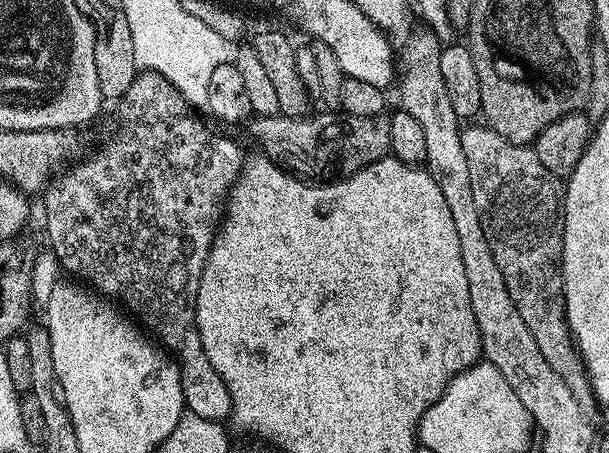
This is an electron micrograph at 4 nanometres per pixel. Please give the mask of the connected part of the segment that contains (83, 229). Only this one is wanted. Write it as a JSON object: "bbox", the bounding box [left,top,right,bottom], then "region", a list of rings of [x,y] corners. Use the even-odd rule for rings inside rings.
{"bbox":[42,70,244,423],"region":[[[144,70],[136,74],[129,90],[116,102],[113,113],[123,113],[123,133],[117,135],[112,130],[108,137],[112,141],[123,141],[123,137],[143,137],[143,133],[151,133],[151,149],[159,149],[159,145],[187,145],[187,149],[191,149],[191,157],[219,157],[219,165],[211,165],[207,173],[227,173],[227,177],[207,177],[207,173],[203,173],[203,165],[155,165],[155,161],[151,161],[155,153],[147,153],[147,149],[139,149],[139,153],[135,153],[135,161],[127,161],[131,153],[111,149],[111,157],[107,157],[107,153],[99,147],[88,161],[80,160],[60,172],[47,186],[42,200],[47,208],[49,249],[60,266],[66,272],[68,269],[76,273],[80,282],[96,285],[91,287],[100,294],[116,302],[124,301],[128,305],[126,308],[158,338],[162,348],[173,354],[181,375],[186,412],[223,423],[231,416],[229,391],[221,375],[213,371],[213,363],[209,363],[205,347],[201,347],[201,335],[195,322],[195,300],[207,256],[211,254],[221,210],[239,175],[240,162],[244,157],[237,142],[218,137],[201,118],[190,117],[187,112],[187,101],[167,79],[160,73]]]}

